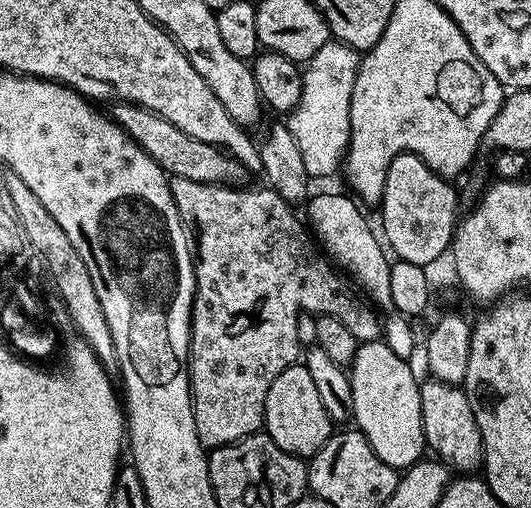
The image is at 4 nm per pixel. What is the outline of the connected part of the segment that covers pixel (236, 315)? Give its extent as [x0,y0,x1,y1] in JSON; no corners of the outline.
[170,177,351,450]

